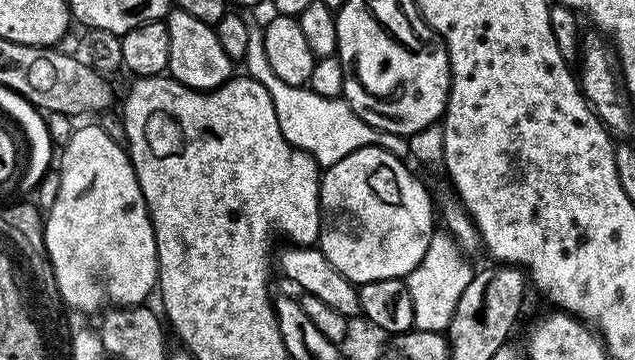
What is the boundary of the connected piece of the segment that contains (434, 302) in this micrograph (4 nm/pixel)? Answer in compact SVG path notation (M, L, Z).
M433 233L426 248L426 256L422 256L422 260L409 272L406 279L410 300L414 306L412 325L415 329L426 332L447 331L454 310L458 307L458 300L474 275L474 267L468 263L471 261L457 246L455 238L451 233L443 233Z

